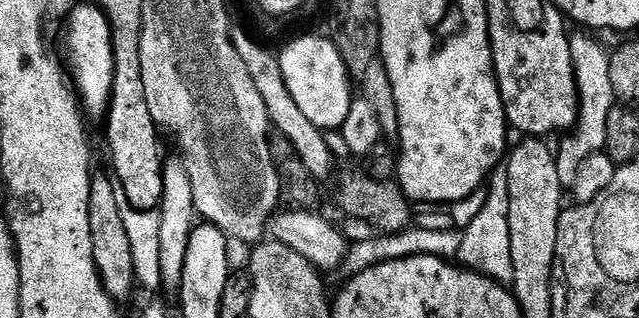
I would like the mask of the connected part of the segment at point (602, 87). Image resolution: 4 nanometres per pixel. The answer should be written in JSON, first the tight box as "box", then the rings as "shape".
{"box":[555,34,618,190],"shape":[[[580,34],[584,36],[576,36],[573,35],[570,39],[570,58],[572,59],[572,65],[574,66],[574,78],[576,79],[576,93],[578,94],[578,102],[580,103],[580,113],[578,114],[578,118],[576,119],[575,128],[571,129],[563,137],[564,140],[560,144],[560,148],[557,147],[555,149],[556,154],[556,165],[558,166],[558,178],[560,179],[560,187],[564,190],[570,190],[574,186],[574,182],[578,179],[578,169],[585,164],[586,158],[590,158],[593,154],[598,154],[599,152],[604,151],[604,147],[606,146],[606,122],[610,119],[610,110],[612,108],[617,107],[618,101],[616,95],[614,94],[614,82],[610,82],[610,52],[609,49],[604,49],[602,45],[599,44],[598,41],[595,40],[595,35],[592,34]]]}

